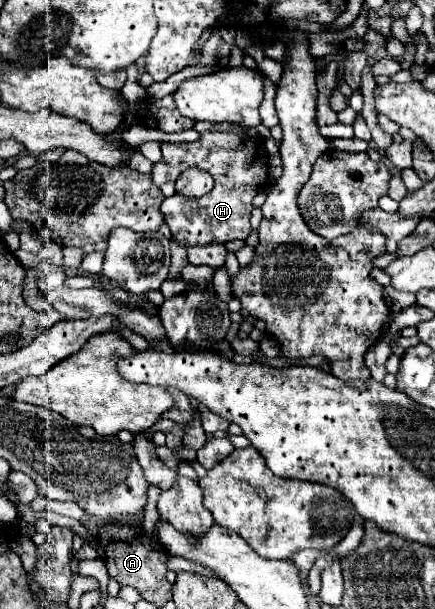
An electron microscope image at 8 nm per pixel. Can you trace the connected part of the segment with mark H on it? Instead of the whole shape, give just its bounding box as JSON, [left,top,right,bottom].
[161,129,267,247]

